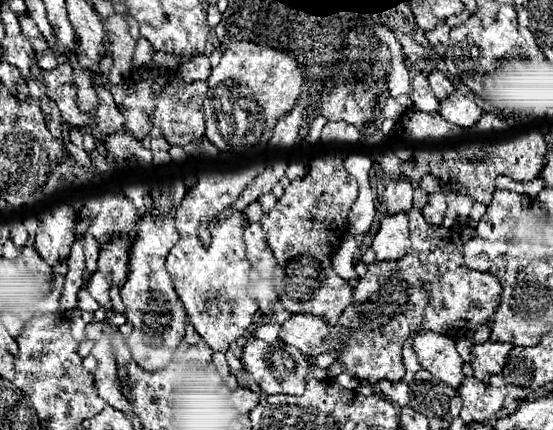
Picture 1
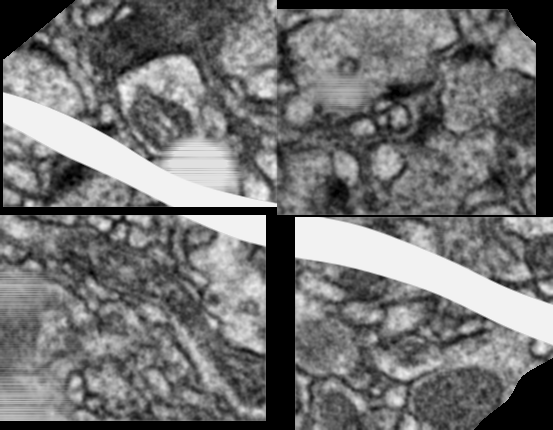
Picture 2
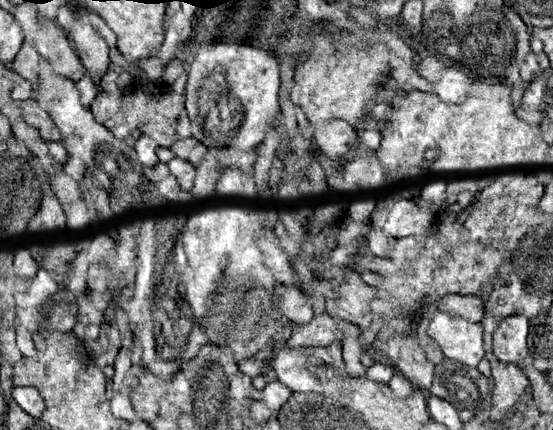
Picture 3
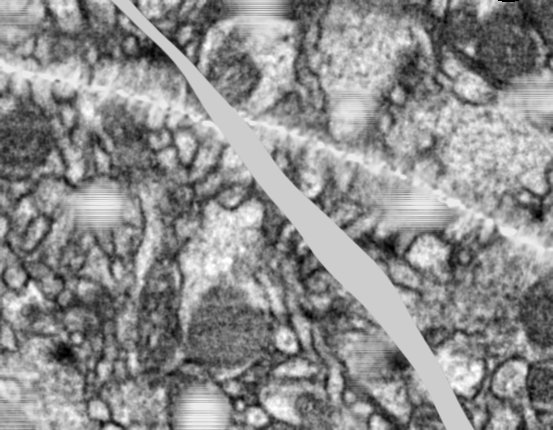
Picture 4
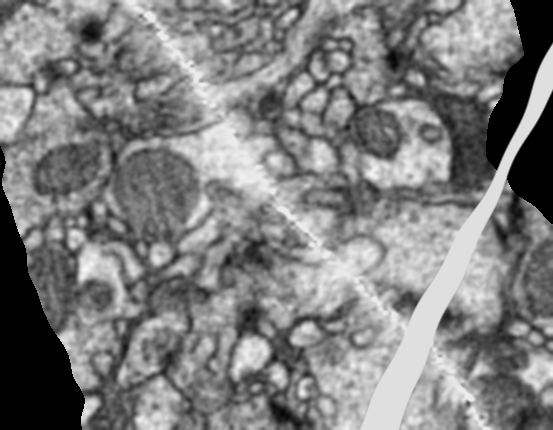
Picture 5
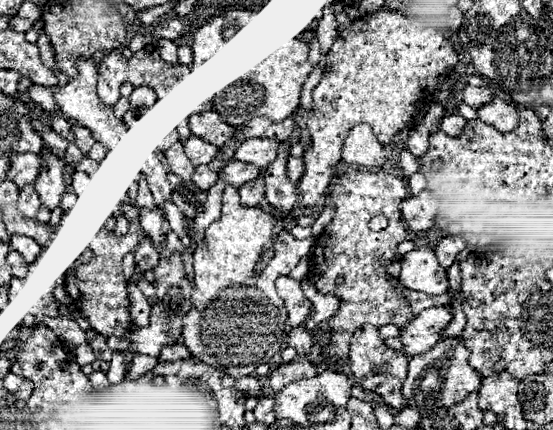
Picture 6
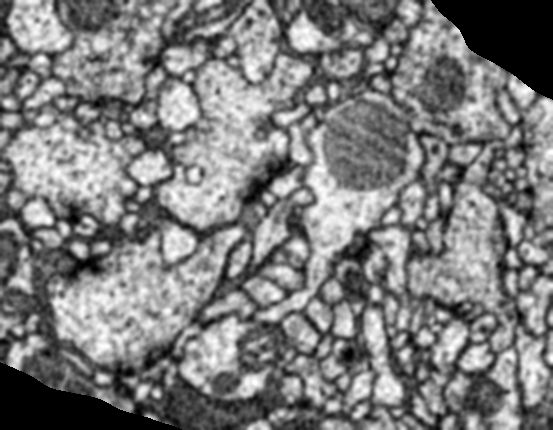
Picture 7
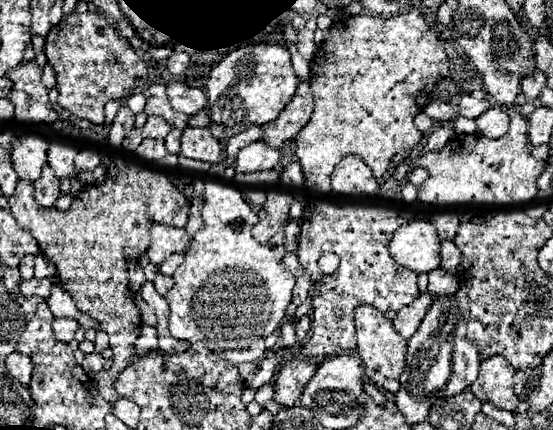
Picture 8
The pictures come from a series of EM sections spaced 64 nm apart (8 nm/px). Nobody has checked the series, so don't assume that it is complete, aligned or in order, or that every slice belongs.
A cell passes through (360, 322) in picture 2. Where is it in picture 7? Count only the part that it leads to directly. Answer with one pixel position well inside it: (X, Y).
(316, 96)

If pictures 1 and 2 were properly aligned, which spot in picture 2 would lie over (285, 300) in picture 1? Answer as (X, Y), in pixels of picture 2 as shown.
(365, 305)

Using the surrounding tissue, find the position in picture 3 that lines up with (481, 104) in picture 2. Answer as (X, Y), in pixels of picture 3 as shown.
(510, 221)

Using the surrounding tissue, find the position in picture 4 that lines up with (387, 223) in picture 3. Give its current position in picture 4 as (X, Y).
(407, 253)

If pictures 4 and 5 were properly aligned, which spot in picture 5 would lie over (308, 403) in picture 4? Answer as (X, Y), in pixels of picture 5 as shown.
(103, 285)

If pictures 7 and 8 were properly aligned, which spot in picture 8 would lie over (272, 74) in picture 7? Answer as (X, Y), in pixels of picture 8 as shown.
(347, 318)

